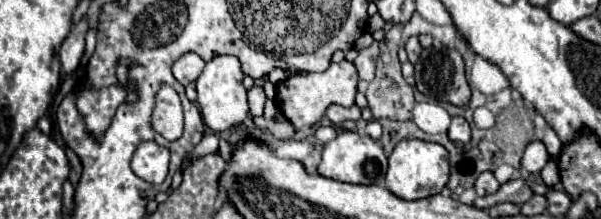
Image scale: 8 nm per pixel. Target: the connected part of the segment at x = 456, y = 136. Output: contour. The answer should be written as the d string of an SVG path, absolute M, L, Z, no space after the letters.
M453 117L453 119L451 119L449 139L451 139L451 141L469 143L469 139L471 139L471 129L469 129L469 123L467 123L463 117Z

